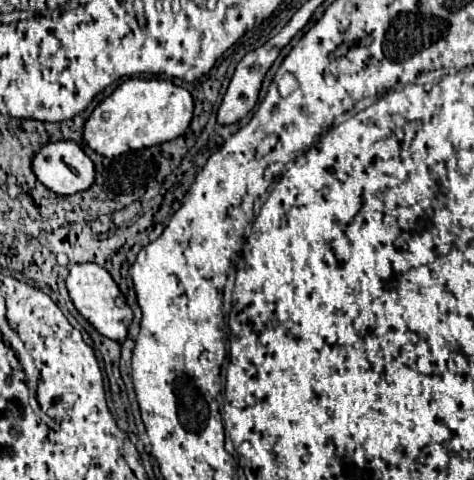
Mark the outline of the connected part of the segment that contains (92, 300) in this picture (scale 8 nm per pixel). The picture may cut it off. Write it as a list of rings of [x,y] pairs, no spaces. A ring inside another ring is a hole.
[[[96,263],[72,265],[68,279],[66,279],[66,287],[68,287],[70,299],[74,301],[80,315],[84,315],[92,323],[92,327],[98,329],[98,333],[102,333],[108,339],[116,339],[116,341],[126,337],[128,325],[132,323],[132,309],[128,307],[116,281],[104,267],[98,267]]]

